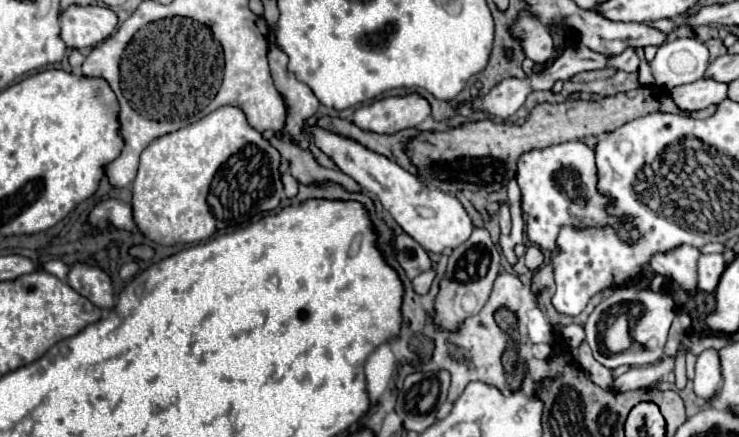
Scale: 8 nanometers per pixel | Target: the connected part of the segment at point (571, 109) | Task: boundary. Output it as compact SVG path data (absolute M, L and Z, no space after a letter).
M639 87L635 91L617 93L615 97L601 97L601 99L571 99L559 105L541 103L537 105L527 121L523 125L513 123L493 123L489 119L481 119L475 123L467 123L449 131L423 131L411 141L411 161L425 177L425 183L433 189L441 191L485 191L493 193L505 187L517 171L517 159L531 151L531 149L543 149L549 145L575 141L587 135L601 137L603 133L615 131L615 127L621 127L623 123L657 113L681 113L687 117L703 119L717 111L715 105L703 109L703 111L681 111L675 101L671 99L669 91L663 91L663 87Z

